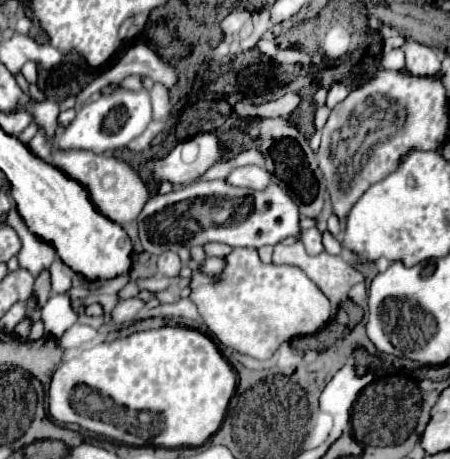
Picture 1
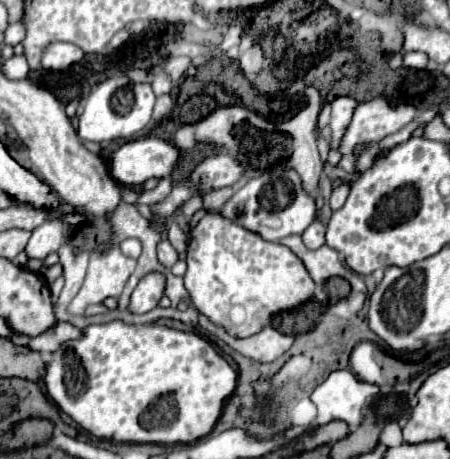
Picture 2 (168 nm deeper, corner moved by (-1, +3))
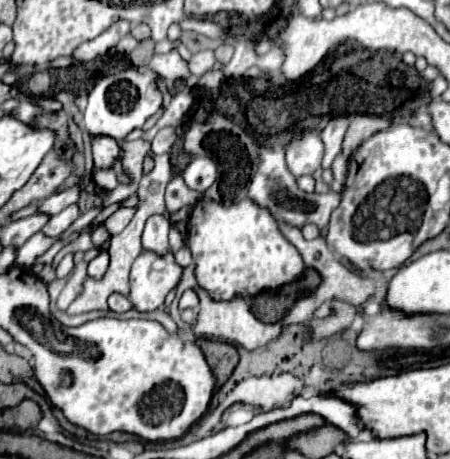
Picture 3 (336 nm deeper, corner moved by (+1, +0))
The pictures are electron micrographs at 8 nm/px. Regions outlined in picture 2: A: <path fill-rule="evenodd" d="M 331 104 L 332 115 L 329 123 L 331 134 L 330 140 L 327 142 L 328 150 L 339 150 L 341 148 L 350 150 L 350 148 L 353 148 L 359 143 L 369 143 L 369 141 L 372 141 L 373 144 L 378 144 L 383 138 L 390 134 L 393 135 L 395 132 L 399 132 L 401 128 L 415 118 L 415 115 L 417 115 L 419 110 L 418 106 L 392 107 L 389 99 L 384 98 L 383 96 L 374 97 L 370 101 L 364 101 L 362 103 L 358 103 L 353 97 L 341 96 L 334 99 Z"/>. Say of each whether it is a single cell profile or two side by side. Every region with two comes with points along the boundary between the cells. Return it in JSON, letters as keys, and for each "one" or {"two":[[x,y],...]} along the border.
{"A":{"two":[[358,103],[340,141],[341,147]]}}

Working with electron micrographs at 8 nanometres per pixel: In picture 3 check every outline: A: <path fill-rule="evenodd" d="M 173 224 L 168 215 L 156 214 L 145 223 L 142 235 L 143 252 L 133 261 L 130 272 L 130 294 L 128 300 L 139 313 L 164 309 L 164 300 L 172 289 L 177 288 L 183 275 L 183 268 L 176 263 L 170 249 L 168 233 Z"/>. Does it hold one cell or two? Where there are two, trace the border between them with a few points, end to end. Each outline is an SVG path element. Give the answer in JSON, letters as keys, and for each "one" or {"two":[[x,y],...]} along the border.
{"A":{"two":[[143,252],[147,250],[160,255],[171,252]]}}

